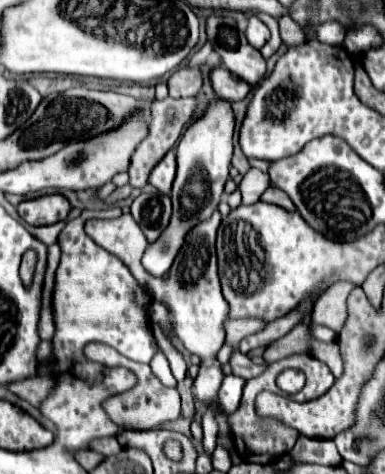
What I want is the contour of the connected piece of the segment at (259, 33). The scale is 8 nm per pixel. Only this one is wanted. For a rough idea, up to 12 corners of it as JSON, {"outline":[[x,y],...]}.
{"outline":[[250,16],[246,36],[254,48],[270,40],[270,30]]}

